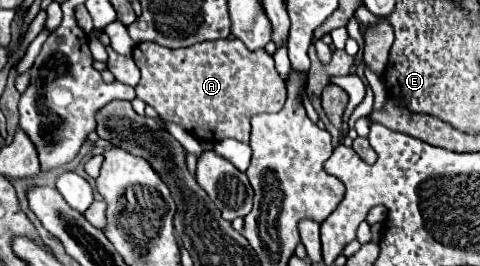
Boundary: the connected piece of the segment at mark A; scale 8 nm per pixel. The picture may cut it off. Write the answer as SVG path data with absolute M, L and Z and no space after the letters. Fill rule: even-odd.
M239 39L203 41L185 49L167 49L157 43L139 43L133 51L133 59L141 71L141 81L135 87L137 97L149 103L165 121L181 125L193 137L211 145L227 137L247 143L251 133L251 117L259 113L275 113L285 105L285 81L277 73L273 57L265 49L249 51Z

